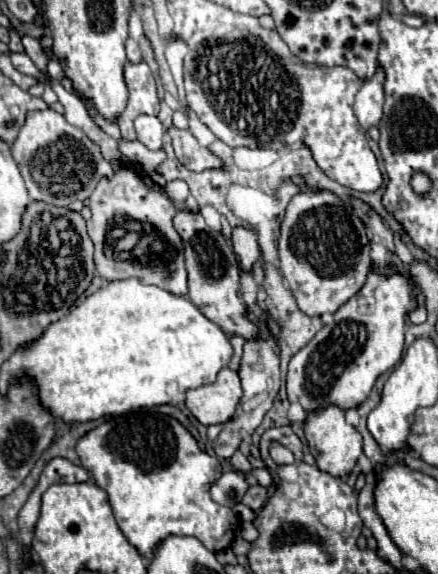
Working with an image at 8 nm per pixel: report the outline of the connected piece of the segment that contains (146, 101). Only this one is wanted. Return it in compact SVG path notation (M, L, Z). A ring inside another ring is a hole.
M140 61L137 64L126 64L124 78L130 90L130 100L122 116L116 120L116 124L122 130L122 136L126 140L136 140L134 134L134 118L136 116L154 115L158 118L160 102L157 96L156 82L149 66Z

